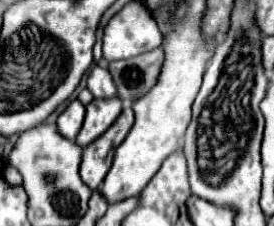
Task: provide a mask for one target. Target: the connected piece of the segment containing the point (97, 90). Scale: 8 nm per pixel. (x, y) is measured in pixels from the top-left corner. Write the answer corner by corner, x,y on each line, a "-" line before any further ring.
95,65
87,77
87,89
93,93
95,99
105,99
105,97
113,97
115,95
115,87
113,87
113,79
109,75
107,69

